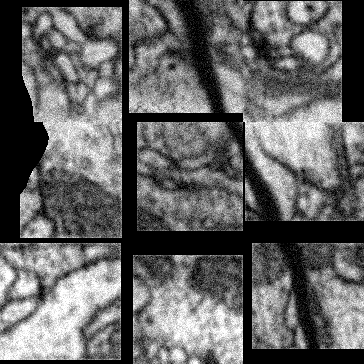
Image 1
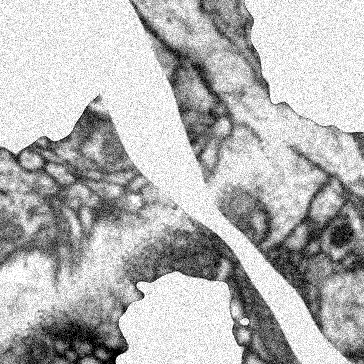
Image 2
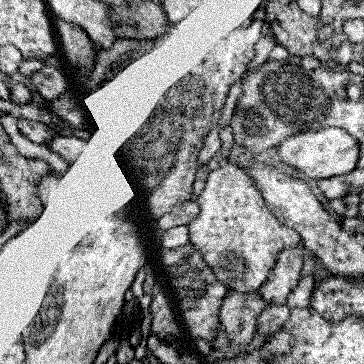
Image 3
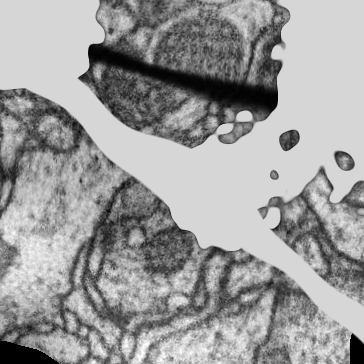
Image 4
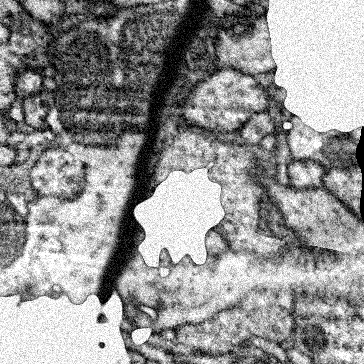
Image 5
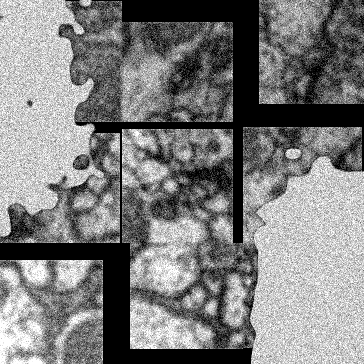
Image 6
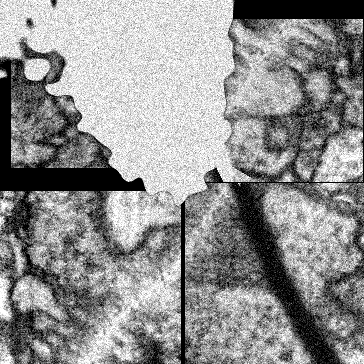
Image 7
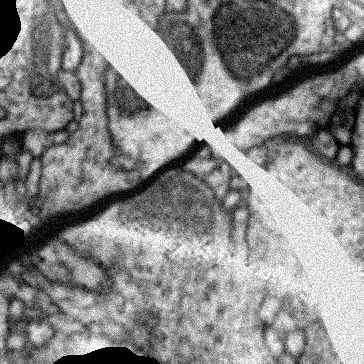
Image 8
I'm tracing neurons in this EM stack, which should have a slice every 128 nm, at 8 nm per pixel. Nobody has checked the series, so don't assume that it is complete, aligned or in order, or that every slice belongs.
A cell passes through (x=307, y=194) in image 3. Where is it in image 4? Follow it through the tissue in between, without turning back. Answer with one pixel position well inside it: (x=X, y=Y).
(x=352, y=231)

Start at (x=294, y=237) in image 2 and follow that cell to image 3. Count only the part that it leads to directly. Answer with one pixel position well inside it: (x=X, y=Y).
(x=239, y=309)

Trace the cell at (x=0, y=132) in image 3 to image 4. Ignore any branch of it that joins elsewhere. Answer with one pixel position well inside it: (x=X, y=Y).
(x=14, y=134)

